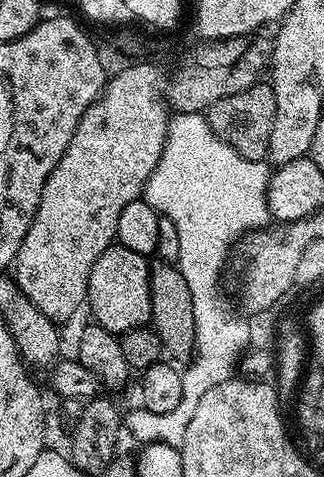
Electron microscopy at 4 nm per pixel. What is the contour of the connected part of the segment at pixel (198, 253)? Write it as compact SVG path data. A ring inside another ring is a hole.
M176 113L169 118L168 121L168 139L164 143L162 149L162 157L158 161L158 165L154 169L154 173L150 173L150 177L144 183L143 198L148 202L153 209L163 218L174 221L174 229L178 229L178 245L180 246L180 257L178 266L182 273L183 279L186 280L186 285L190 288L190 301L194 301L194 341L196 342L195 352L187 364L186 370L182 374L182 401L178 401L178 406L170 409L170 413L150 413L143 409L132 411L129 415L125 414L122 419L123 426L128 427L128 431L137 439L137 444L147 445L150 443L165 443L171 447L178 447L183 445L186 437L186 428L190 425L190 420L194 418L194 409L198 409L198 401L202 401L202 397L206 393L210 393L210 389L214 389L214 385L222 385L228 379L233 378L237 372L238 364L241 362L242 356L249 350L250 344L253 342L254 327L243 319L245 316L241 314L235 306L234 308L228 304L226 296L220 292L220 274L224 271L224 262L228 259L228 254L233 254L234 248L239 244L241 235L249 231L258 231L262 227L269 226L270 216L268 214L268 177L270 174L270 167L264 161L250 161L246 157L242 157L238 153L234 153L234 149L230 149L230 145L226 145L226 141L222 141L214 133L214 129L210 129L207 118L200 113Z

